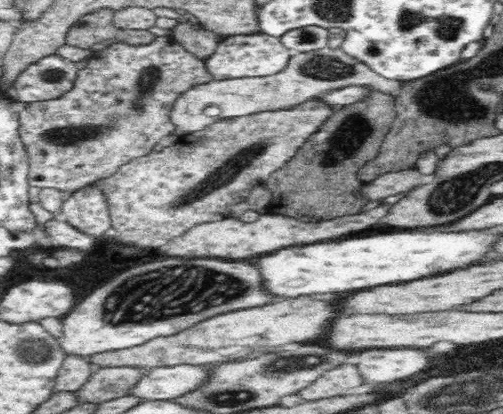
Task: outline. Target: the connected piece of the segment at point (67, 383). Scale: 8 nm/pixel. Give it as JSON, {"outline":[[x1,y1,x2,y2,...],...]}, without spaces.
{"outline":[[65,356,54,378,53,393,76,393,91,377,94,368,86,358]]}

